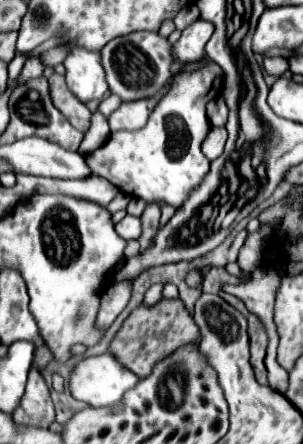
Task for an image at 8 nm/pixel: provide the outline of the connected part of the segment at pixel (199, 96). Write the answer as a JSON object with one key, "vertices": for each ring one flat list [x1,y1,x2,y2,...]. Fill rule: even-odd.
{"vertices":[[214,62,200,72,184,72,184,76,176,76,176,84,172,84,170,92,154,108,144,128,134,132,110,132,108,140,86,156,92,174,106,178,122,192,138,196,144,202,164,202,180,208,210,170,210,160,200,150,212,128,206,116,206,105,221,95,223,87,222,68]]}

